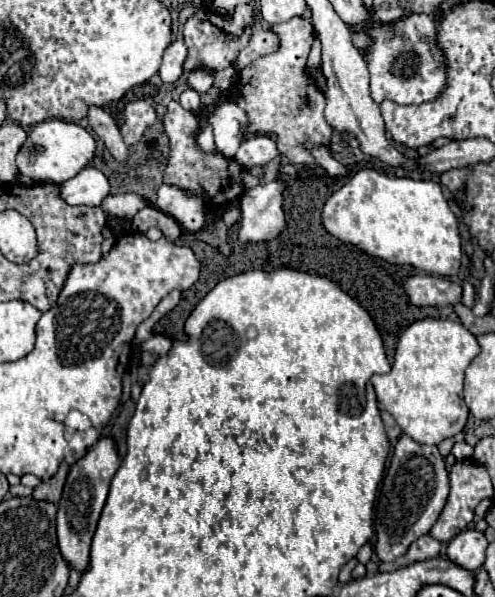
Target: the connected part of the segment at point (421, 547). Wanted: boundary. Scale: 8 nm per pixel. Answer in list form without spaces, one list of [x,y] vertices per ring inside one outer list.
[[[426,534],[426,536],[420,536],[418,540],[414,540],[414,542],[410,544],[410,548],[408,548],[408,552],[406,552],[406,558],[408,558],[410,562],[428,560],[428,558],[438,556],[440,548],[442,548],[442,542],[436,540],[436,538],[432,538],[430,534]]]

